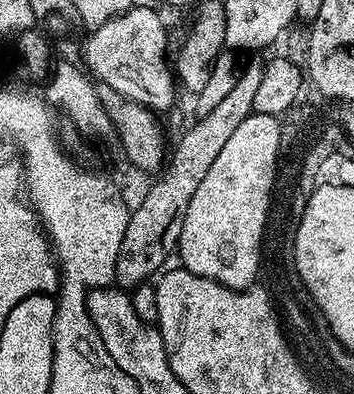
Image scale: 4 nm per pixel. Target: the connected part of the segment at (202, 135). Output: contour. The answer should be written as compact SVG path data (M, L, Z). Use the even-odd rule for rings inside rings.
M251 62L242 67L239 72L237 84L233 84L231 91L217 103L216 106L205 116L195 118L192 126L179 138L179 143L170 151L161 173L156 177L155 183L147 190L147 195L139 202L139 207L134 207L129 216L129 228L125 228L125 240L121 240L121 252L117 252L117 268L115 269L115 282L123 288L134 288L140 282L154 279L168 265L167 250L174 251L179 244L181 236L181 224L185 224L185 212L189 212L189 204L197 193L197 187L205 181L205 175L209 173L209 167L213 165L213 160L217 160L217 152L225 148L225 143L229 136L241 125L241 120L255 113L253 108L254 94L261 84L264 63Z

